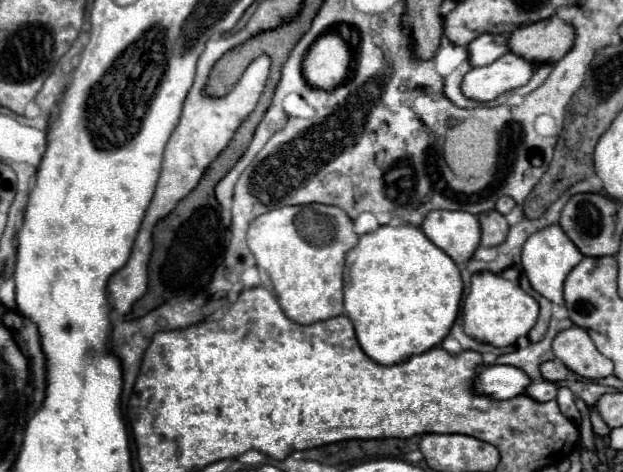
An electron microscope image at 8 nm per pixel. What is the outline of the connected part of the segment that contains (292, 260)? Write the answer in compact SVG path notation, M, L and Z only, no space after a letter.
M325 204L283 206L257 216L247 230L247 246L257 260L257 268L269 274L285 316L297 324L313 324L343 314L343 264L345 254L357 240L359 236L353 232L351 218L341 208Z

